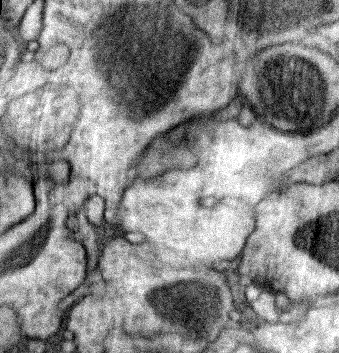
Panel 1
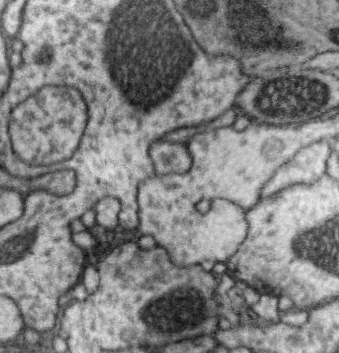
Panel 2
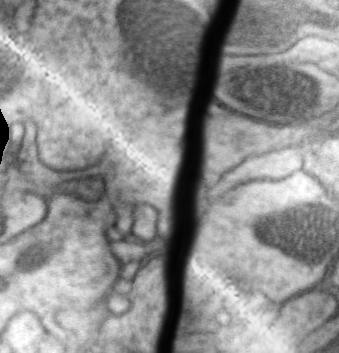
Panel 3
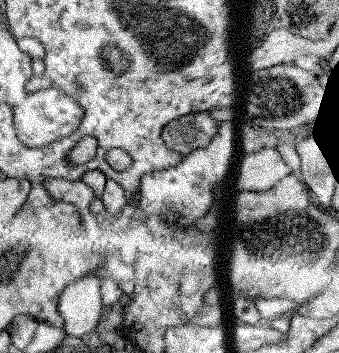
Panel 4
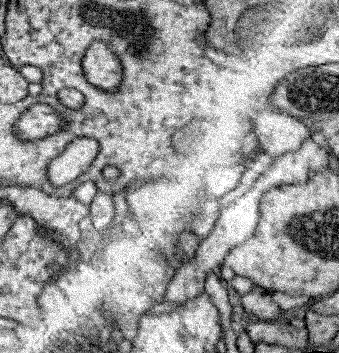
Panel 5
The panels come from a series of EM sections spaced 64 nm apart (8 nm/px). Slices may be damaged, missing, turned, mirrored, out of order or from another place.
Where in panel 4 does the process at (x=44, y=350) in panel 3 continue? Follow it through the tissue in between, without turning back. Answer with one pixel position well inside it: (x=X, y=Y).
(x=47, y=338)

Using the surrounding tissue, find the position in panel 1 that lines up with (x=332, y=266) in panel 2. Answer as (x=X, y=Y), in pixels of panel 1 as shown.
(x=330, y=258)

